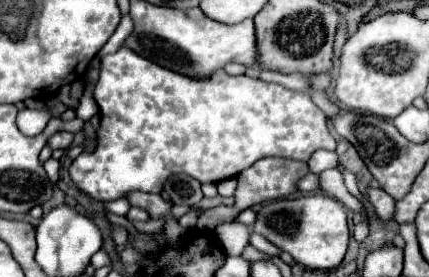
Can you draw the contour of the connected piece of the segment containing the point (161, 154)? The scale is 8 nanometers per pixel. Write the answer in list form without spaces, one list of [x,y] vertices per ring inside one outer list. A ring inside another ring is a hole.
[[[123,47],[119,49],[117,53],[113,55],[107,55],[101,59],[101,77],[97,81],[97,87],[95,87],[95,101],[99,105],[99,113],[101,113],[101,123],[99,123],[99,129],[97,129],[97,145],[95,149],[89,153],[89,151],[83,151],[69,167],[69,175],[73,179],[73,183],[89,193],[93,199],[97,201],[113,201],[113,199],[119,199],[119,197],[125,197],[125,193],[129,191],[145,191],[145,193],[159,193],[159,187],[165,185],[165,181],[171,177],[171,175],[177,175],[177,173],[187,173],[191,177],[195,177],[197,181],[201,183],[219,183],[223,179],[229,179],[229,177],[235,177],[239,175],[243,169],[247,169],[249,165],[253,165],[253,161],[261,159],[261,157],[285,157],[285,159],[297,159],[297,161],[307,161],[311,157],[313,151],[317,149],[335,149],[335,139],[331,137],[329,129],[327,129],[327,117],[325,113],[311,101],[309,93],[303,93],[303,91],[291,91],[283,85],[277,85],[277,83],[265,83],[261,79],[253,79],[253,77],[247,77],[247,75],[237,75],[237,77],[231,77],[227,75],[225,71],[217,71],[213,77],[209,79],[189,79],[189,77],[183,77],[179,73],[171,73],[169,69],[165,67],[159,67],[157,63],[153,61],[147,61],[145,57],[137,55],[135,51],[131,51],[129,47]]]

